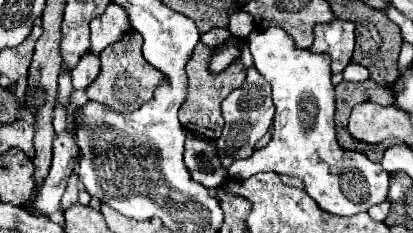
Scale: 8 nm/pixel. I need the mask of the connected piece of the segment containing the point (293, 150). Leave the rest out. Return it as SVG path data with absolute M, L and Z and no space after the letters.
M280 27L252 31L248 37L248 47L256 59L254 67L272 87L276 117L270 143L254 151L248 159L232 163L228 167L228 175L248 179L262 171L274 171L278 175L300 177L316 205L322 211L338 217L350 217L360 211L368 211L376 203L382 203L388 195L390 175L362 153L344 151L338 147L334 129L336 97L330 81L332 73L328 55L296 49L292 35Z

